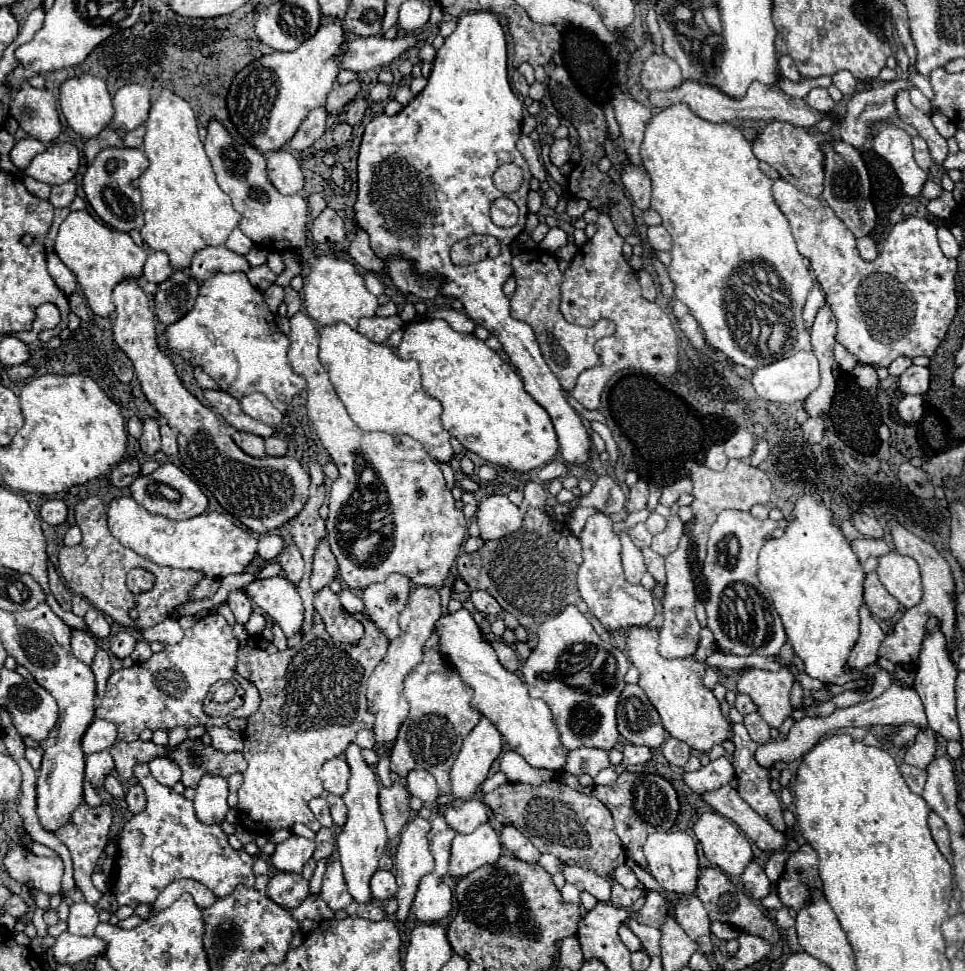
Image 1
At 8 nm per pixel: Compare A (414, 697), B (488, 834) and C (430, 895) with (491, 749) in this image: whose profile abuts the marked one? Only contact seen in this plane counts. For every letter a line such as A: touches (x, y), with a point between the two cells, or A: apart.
A: touches (459, 752)
B: apart
C: apart

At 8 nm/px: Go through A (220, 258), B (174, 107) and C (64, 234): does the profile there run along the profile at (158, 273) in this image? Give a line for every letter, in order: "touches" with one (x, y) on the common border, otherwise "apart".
A: apart
B: touches (166, 254)
C: touches (144, 263)

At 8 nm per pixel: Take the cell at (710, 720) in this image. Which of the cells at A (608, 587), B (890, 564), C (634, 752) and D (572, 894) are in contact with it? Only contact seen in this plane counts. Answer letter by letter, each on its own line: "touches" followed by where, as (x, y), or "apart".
A: touches (630, 626)
B: apart
C: apart
D: apart

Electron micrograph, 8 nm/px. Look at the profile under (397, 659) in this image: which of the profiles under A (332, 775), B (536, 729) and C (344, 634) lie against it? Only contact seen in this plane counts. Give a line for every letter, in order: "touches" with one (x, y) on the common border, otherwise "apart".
A: apart
B: touches (436, 621)
C: apart

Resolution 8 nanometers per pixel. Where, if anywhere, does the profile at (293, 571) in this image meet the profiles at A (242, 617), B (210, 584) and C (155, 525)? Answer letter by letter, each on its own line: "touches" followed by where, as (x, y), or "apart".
A: apart
B: apart
C: touches (280, 553)

